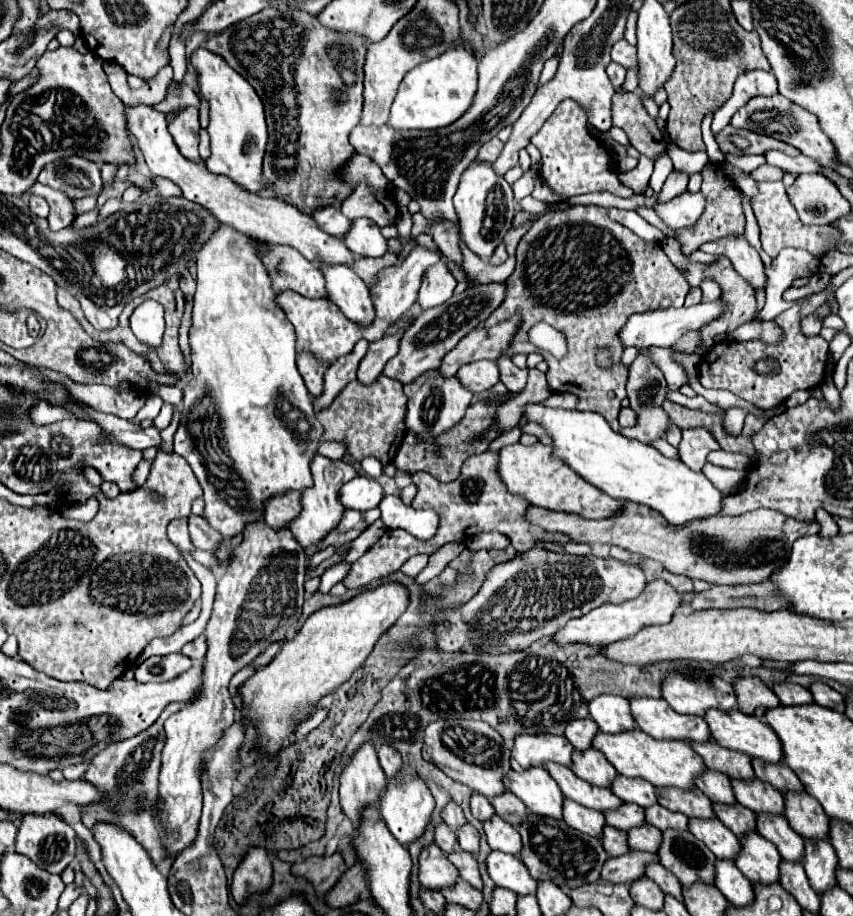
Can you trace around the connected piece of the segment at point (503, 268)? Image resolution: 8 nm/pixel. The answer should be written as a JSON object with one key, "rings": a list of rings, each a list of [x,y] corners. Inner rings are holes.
{"rings":[[[460,239],[460,251],[462,251],[462,267],[464,267],[464,271],[466,271],[472,279],[476,279],[478,283],[506,281],[515,269],[515,256],[509,257],[505,263],[500,266],[488,267],[488,263],[482,261],[476,253],[472,253],[462,239]]]}

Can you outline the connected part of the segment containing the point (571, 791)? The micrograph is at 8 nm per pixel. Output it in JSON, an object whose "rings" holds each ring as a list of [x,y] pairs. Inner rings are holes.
{"rings":[[[546,763],[544,767],[550,771],[552,779],[560,785],[566,799],[572,799],[572,801],[576,801],[584,807],[596,809],[596,811],[614,811],[620,805],[624,805],[624,801],[618,799],[610,789],[600,789],[600,787],[594,787],[594,785],[582,781],[568,767],[562,767],[558,763]]]}

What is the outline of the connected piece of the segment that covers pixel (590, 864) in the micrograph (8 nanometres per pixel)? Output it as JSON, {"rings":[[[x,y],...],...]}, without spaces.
{"rings":[[[530,813],[524,819],[524,823],[518,827],[518,831],[524,841],[522,861],[536,881],[554,881],[566,893],[572,889],[578,889],[582,885],[600,881],[602,865],[608,859],[600,839],[582,835],[580,831],[568,827],[564,821],[546,819],[546,817],[540,817],[534,813]]]}

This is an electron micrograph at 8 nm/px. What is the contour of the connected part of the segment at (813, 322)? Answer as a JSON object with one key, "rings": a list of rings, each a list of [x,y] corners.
{"rings":[[[824,303],[824,305],[818,307],[812,315],[804,317],[802,323],[800,323],[800,327],[802,327],[802,335],[806,335],[806,337],[814,337],[814,335],[818,335],[820,329],[822,329],[822,319],[824,319],[828,313],[830,313],[830,309],[828,309],[828,305]]]}

